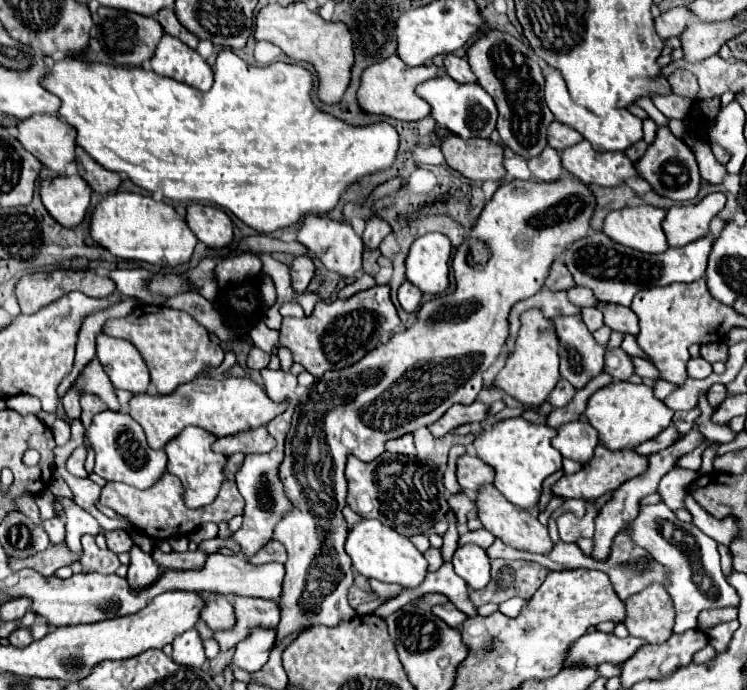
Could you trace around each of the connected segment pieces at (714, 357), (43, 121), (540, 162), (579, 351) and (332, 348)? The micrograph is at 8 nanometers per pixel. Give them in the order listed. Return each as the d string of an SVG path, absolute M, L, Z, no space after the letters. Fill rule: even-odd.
M713 342L713 344L705 344L701 346L701 356L707 362L725 362L727 360L727 344L725 342Z
M33 116L29 120L23 120L17 124L17 140L49 170L63 176L69 162L75 160L75 148L77 148L77 130L69 124L65 124L57 116Z
M545 148L545 152L541 152L541 156L529 160L529 170L533 172L533 176L537 180L545 180L545 182L557 180L563 172L559 152L553 148Z
M579 314L553 318L561 340L561 376L577 390L603 372L605 348L595 342Z
M377 284L369 290L361 290L351 298L337 298L315 306L313 314L303 320L283 318L281 342L293 352L295 362L303 364L313 376L323 376L327 370L343 370L359 362L367 352L381 344L383 334L393 334L401 324L397 310L389 296L387 284Z

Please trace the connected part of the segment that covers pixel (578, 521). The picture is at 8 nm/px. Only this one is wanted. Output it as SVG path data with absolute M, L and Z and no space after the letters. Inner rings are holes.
M587 504L587 514L583 518L575 518L573 514L563 514L557 520L559 536L563 542L577 542L579 538L591 538L593 536L593 520L597 516L597 508L593 504Z

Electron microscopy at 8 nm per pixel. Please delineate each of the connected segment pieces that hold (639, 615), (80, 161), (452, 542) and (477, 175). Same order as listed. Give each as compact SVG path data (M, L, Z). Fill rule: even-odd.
M653 584L625 600L625 626L631 636L661 644L673 634L673 600L661 584Z
M87 152L77 154L77 168L79 168L79 176L93 188L93 192L97 194L107 194L107 192L115 192L121 184L121 176L117 172L109 172L105 168L101 168L101 164L97 164Z
M451 509L447 514L446 519L448 520L449 528L442 536L443 545L441 548L441 553L444 562L449 562L452 560L453 554L458 547L457 541L459 539L459 533L457 531L457 520Z
M455 134L441 138L441 152L445 162L471 180L493 180L505 178L503 170L503 148L491 140L465 140Z

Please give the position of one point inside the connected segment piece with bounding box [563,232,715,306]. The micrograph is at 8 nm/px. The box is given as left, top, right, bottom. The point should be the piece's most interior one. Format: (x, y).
(615, 274)

